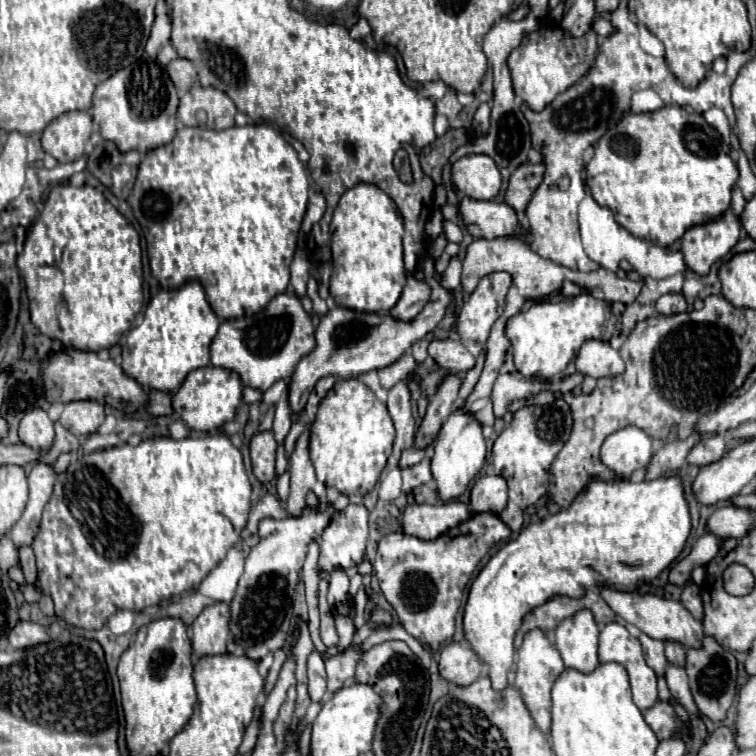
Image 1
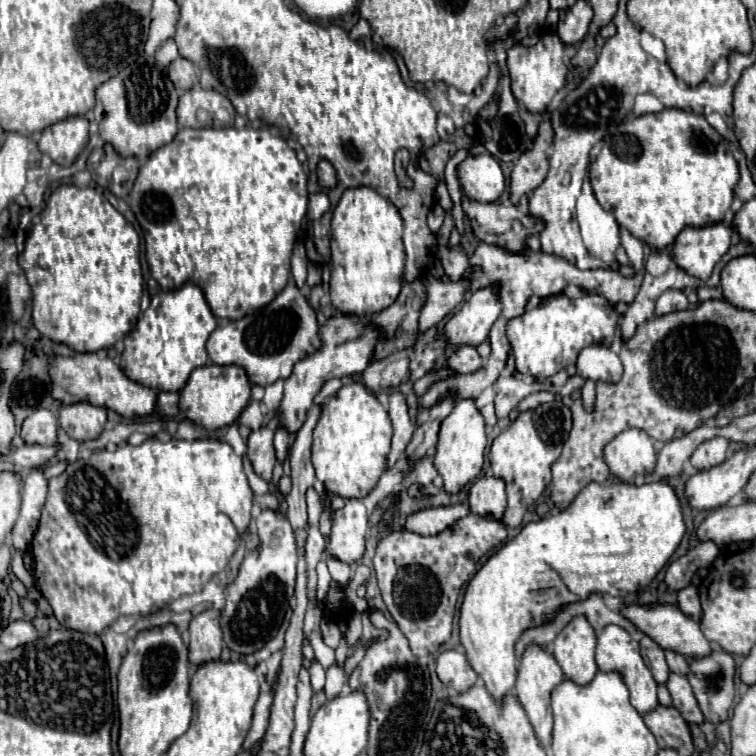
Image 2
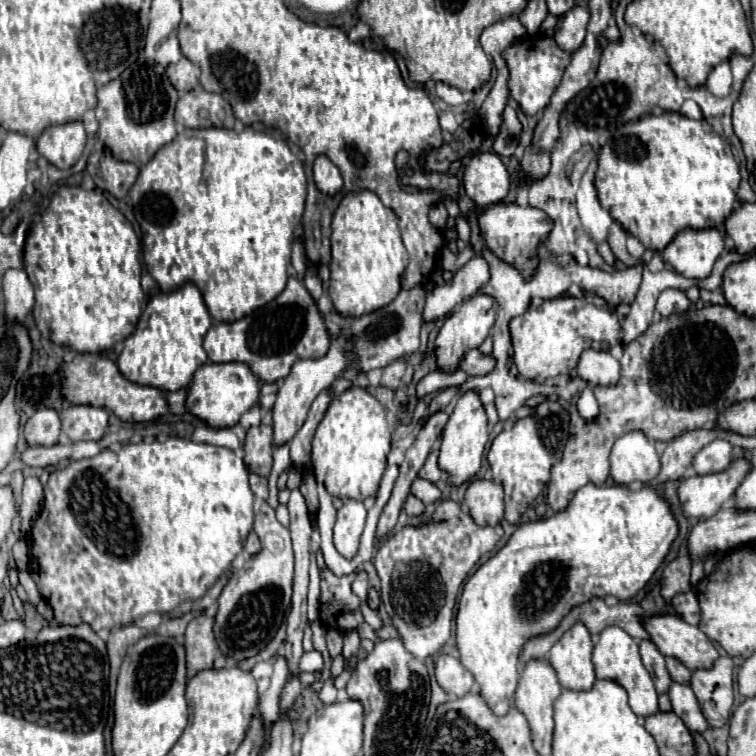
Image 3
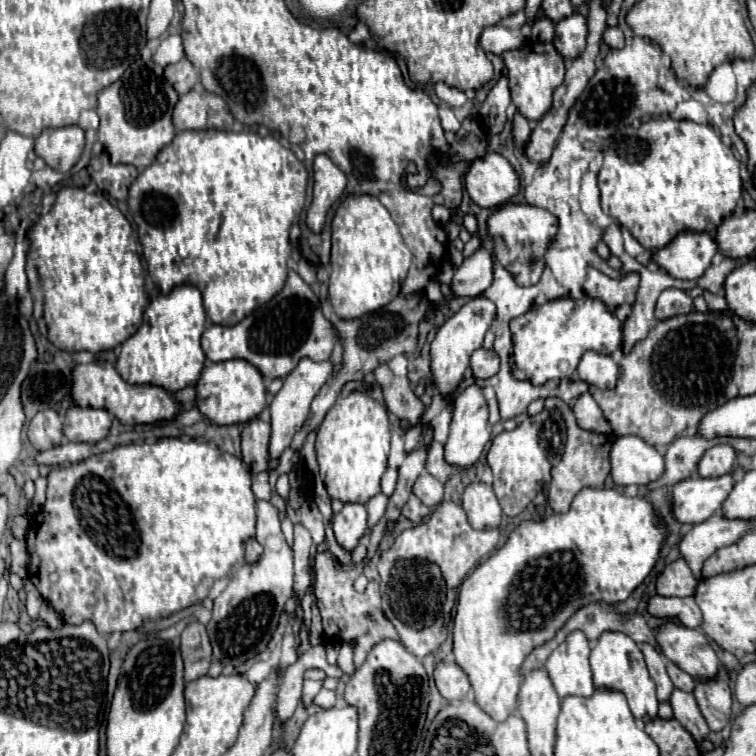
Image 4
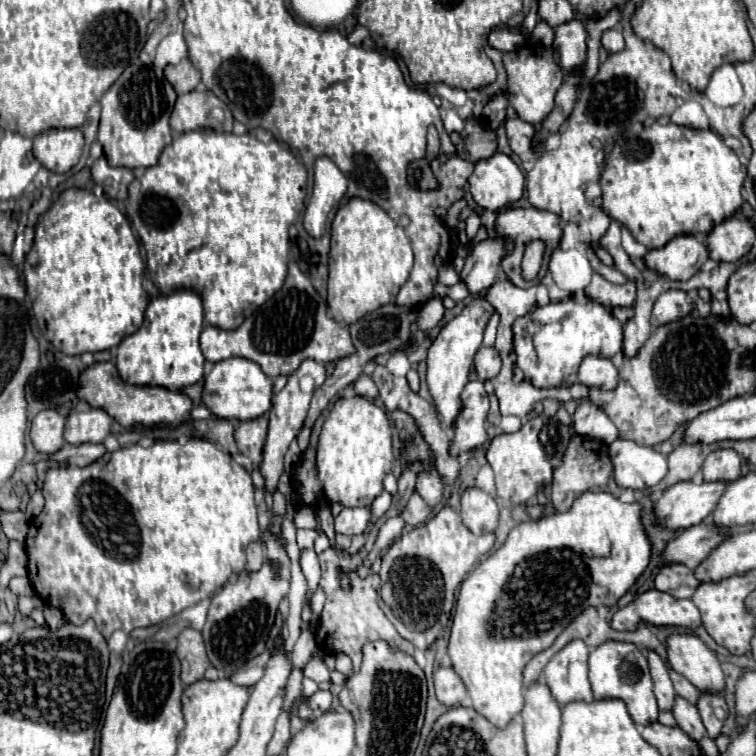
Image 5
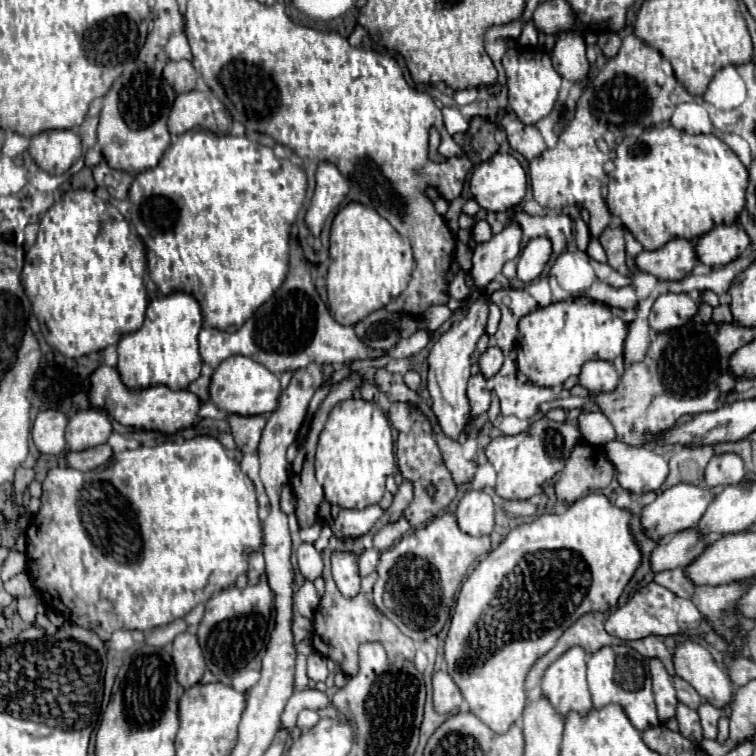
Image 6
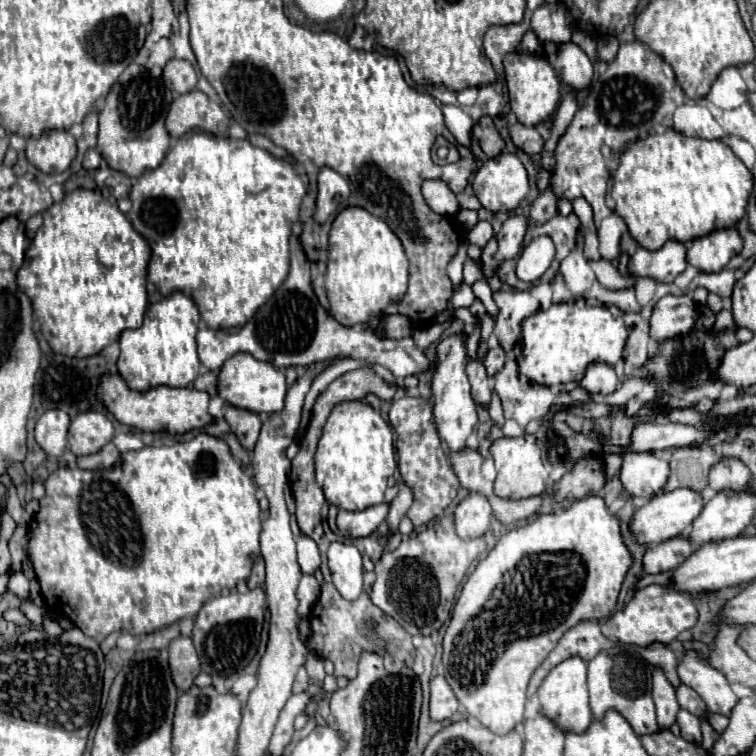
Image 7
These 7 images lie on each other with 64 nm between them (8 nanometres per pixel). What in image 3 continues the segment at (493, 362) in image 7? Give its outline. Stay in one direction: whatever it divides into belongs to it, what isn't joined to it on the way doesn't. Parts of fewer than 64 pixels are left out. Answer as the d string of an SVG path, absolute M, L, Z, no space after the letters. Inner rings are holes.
M470 350L466 354L466 358L460 362L460 368L468 374L468 376L486 376L488 372L492 372L492 368L496 366L494 356L484 356L480 350Z

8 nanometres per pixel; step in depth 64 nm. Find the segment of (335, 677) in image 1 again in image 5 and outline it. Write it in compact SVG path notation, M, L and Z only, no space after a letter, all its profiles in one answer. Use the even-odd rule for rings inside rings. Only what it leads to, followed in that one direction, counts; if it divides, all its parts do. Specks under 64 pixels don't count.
M314 692L310 698L306 698L306 704L318 714L326 712L332 706L332 694L330 692Z

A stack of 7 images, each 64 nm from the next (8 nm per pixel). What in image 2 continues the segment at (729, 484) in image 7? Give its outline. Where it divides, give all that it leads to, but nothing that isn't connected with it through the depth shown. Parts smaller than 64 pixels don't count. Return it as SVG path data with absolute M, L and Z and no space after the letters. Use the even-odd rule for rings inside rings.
M712 438L698 446L698 450L692 454L690 462L696 470L708 470L726 460L726 450L728 450L726 438Z

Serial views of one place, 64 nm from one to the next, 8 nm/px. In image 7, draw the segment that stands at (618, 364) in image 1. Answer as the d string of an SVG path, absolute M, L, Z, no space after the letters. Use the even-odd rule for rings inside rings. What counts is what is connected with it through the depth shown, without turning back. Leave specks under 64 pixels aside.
M594 362L588 366L580 386L590 392L590 394L612 394L618 386L618 378L616 378L616 372L612 366L604 364L604 362Z

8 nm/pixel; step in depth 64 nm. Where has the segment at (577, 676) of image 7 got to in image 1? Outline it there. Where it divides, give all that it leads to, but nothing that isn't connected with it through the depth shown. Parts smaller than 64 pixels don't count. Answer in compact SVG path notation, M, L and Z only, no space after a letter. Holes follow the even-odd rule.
M580 610L560 622L554 632L554 646L566 668L592 672L598 662L598 626L590 610Z

